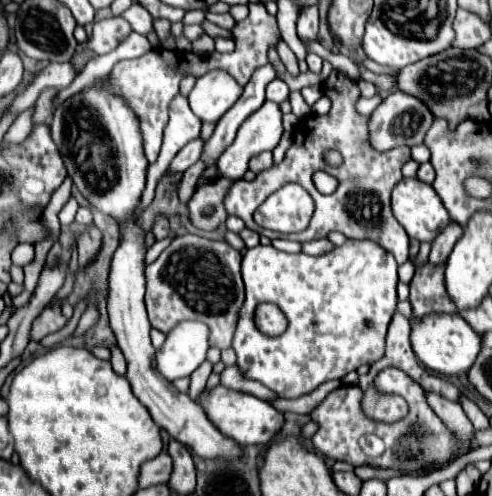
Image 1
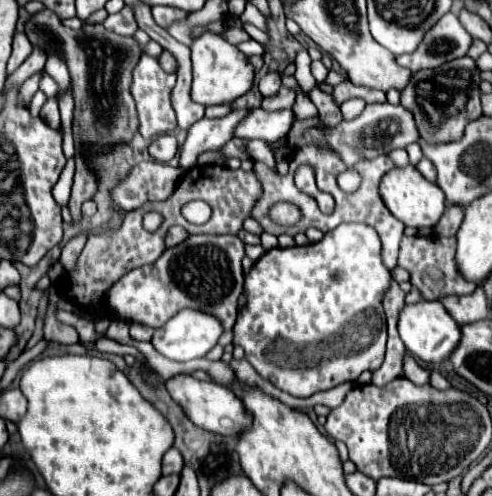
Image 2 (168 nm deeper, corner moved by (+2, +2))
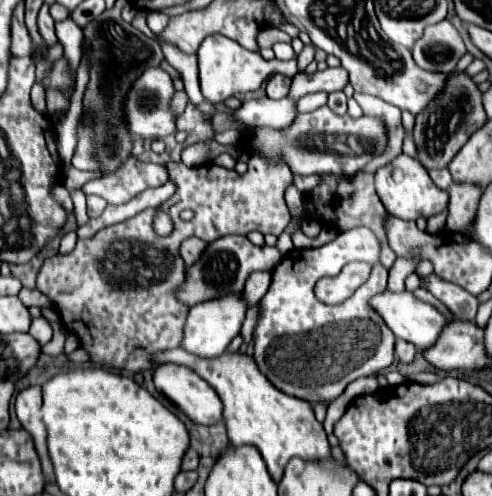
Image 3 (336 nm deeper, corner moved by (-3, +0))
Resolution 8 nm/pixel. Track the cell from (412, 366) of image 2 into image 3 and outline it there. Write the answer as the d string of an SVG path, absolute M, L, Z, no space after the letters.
M401 339L395 341L395 355L397 355L403 363L411 363L413 357L415 357L415 353L417 353L417 347L415 347L413 343L407 343L407 341L401 341Z

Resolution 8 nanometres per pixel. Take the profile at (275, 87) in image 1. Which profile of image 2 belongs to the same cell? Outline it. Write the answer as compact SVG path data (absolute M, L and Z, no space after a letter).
M266 73L262 79L260 79L260 83L258 83L258 87L260 87L260 93L264 95L264 97L270 97L272 93L278 93L278 89L280 89L280 75L278 73Z

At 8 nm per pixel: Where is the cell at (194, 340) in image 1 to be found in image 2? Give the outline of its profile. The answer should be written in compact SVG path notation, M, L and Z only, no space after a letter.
M182 309L152 337L158 353L172 361L190 361L204 357L222 335L222 325L216 317Z

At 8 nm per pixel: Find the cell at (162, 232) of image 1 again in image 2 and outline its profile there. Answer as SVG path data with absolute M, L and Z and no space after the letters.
M170 227L168 233L166 233L166 245L168 245L168 247L174 247L174 245L178 245L182 239L186 239L186 237L188 237L188 233L186 233L182 227Z

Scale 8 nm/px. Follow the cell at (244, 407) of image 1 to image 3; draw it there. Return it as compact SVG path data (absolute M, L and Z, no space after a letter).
M161 363L155 367L153 371L153 383L157 387L157 391L161 391L163 395L167 395L193 423L201 423L201 425L215 425L219 421L223 421L223 403L219 399L219 395L213 391L213 387L209 387L195 371L191 371L189 367L183 365L175 365L175 363Z

